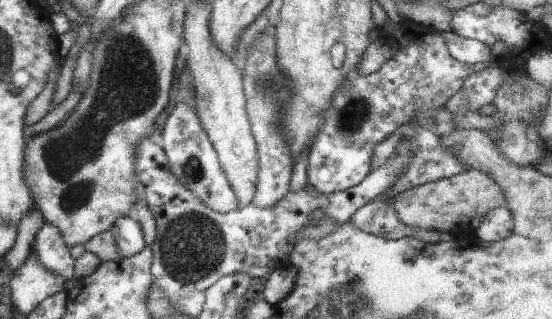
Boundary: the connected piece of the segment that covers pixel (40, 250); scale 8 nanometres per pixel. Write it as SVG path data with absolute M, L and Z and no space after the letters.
M43 223L39 232L36 232L32 248L43 266L51 272L60 274L66 281L74 278L75 258L59 229L52 224Z

